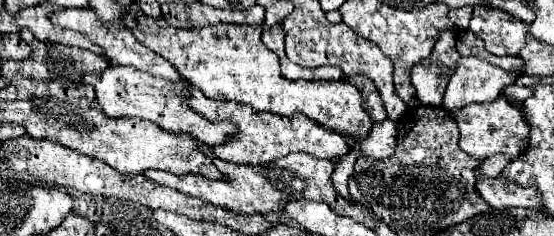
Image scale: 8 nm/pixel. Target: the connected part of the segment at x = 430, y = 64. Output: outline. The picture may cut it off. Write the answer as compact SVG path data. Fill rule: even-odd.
M444 30L440 38L434 44L434 50L430 58L424 58L424 62L418 62L412 68L412 84L416 88L416 94L424 106L440 106L444 98L446 84L456 70L456 62L460 54L456 52L456 30Z

